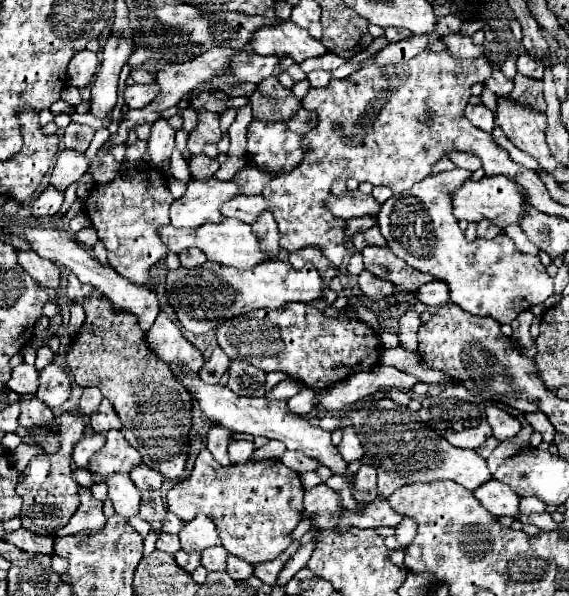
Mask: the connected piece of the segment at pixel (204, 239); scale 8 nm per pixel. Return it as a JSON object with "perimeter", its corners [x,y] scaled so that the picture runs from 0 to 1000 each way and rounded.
{"perimeter":[[[392,367],[392,374],[364,371],[343,384],[308,384],[304,378],[290,378],[279,384],[279,398],[297,414],[297,421],[304,421],[304,424],[318,424],[322,418],[346,414],[364,428],[364,435],[392,441],[392,445],[409,445],[420,451],[441,451],[452,441],[466,438],[466,428],[455,418],[452,398],[441,388],[441,378],[417,371],[417,367]]]}

